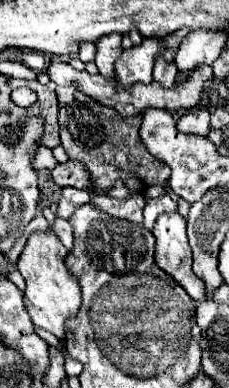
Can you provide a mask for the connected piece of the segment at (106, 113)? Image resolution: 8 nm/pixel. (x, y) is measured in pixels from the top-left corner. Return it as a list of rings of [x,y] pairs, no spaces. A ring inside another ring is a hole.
[[[74,86],[56,88],[58,94],[58,124],[60,140],[70,158],[80,160],[92,180],[90,196],[108,194],[116,180],[122,180],[132,194],[146,194],[152,184],[164,184],[170,178],[170,168],[158,162],[138,136],[140,116],[122,118],[116,110],[106,108],[90,96],[74,90]]]

